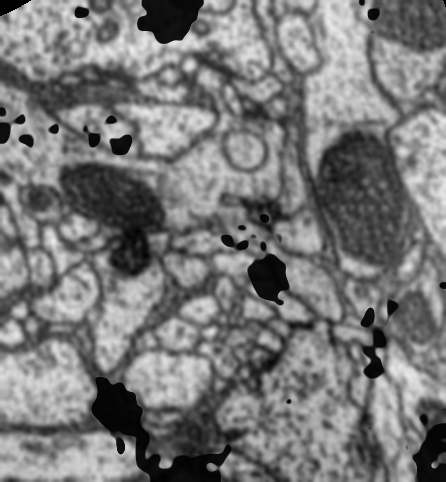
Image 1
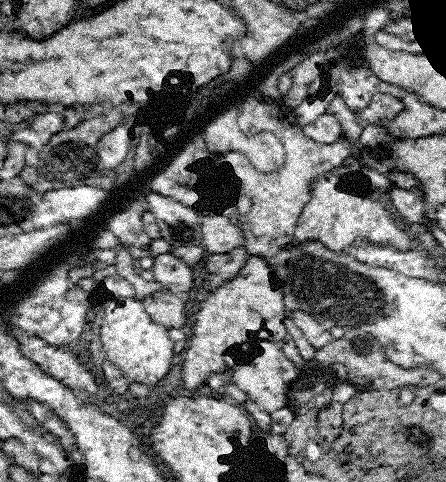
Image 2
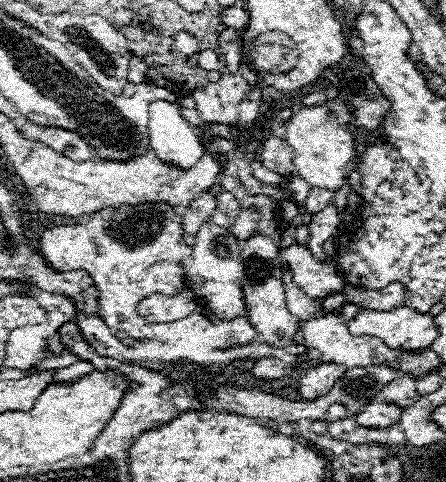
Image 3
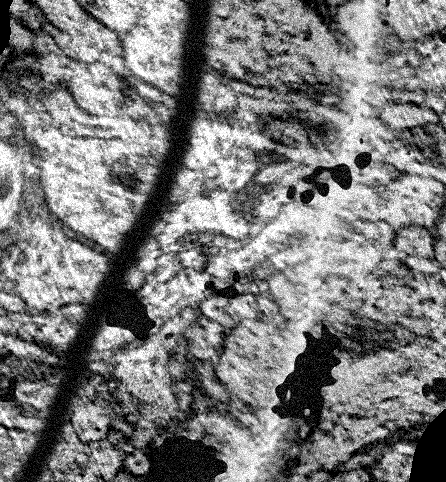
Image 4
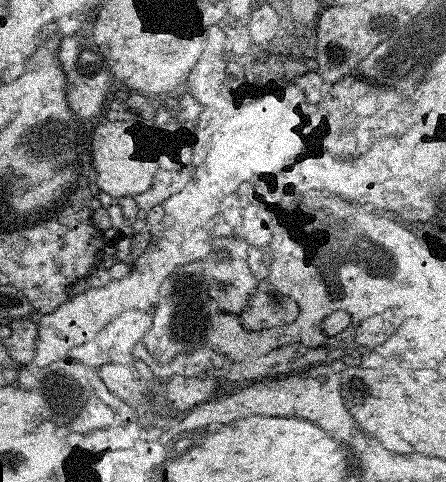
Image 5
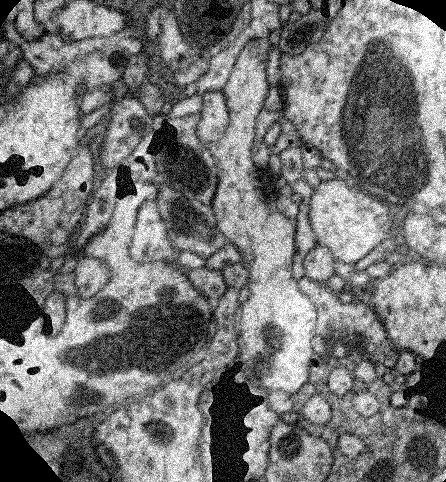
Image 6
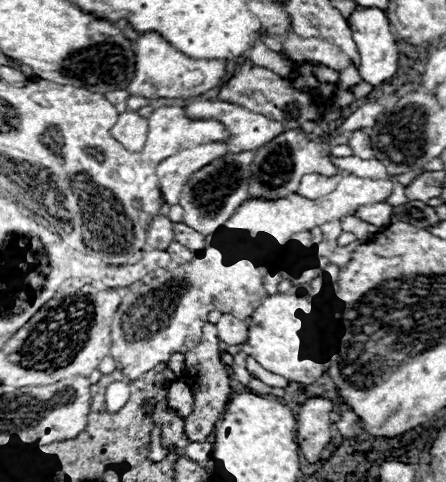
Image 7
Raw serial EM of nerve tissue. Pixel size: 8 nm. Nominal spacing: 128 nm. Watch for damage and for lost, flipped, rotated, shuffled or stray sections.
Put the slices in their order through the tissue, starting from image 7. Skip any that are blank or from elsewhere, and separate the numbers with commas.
7, 6, 5, 4, 3, 2, 1

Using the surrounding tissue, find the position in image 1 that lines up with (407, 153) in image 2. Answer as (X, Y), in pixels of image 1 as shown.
(149, 41)

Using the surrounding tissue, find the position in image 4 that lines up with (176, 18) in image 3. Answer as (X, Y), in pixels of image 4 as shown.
(75, 437)

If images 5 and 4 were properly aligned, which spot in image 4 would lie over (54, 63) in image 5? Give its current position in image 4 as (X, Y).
(315, 454)

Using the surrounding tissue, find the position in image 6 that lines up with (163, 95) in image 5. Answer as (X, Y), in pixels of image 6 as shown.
(377, 286)

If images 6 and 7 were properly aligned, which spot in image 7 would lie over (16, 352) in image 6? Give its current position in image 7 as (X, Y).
(33, 107)

